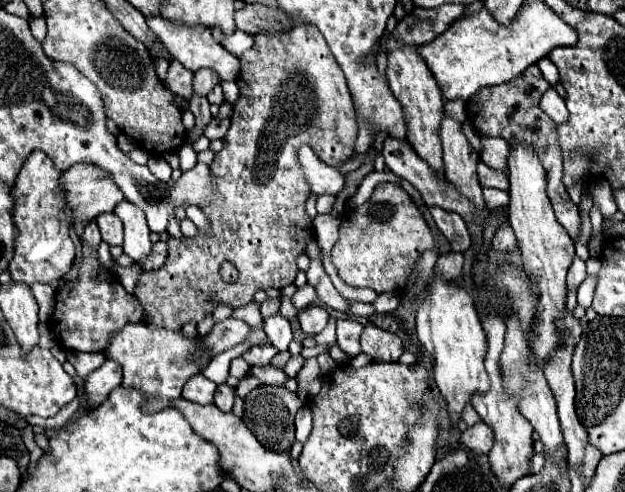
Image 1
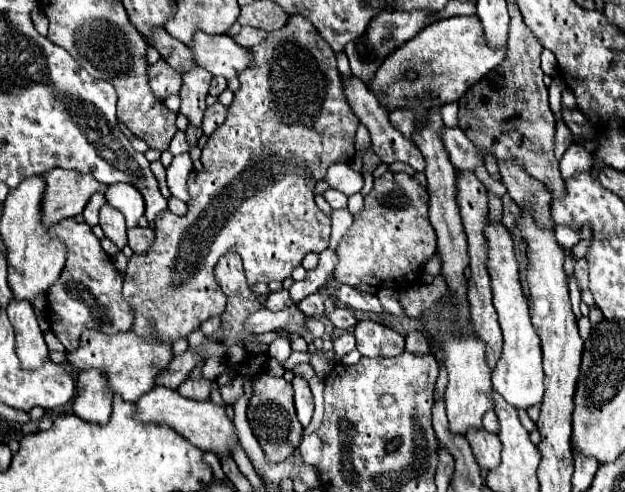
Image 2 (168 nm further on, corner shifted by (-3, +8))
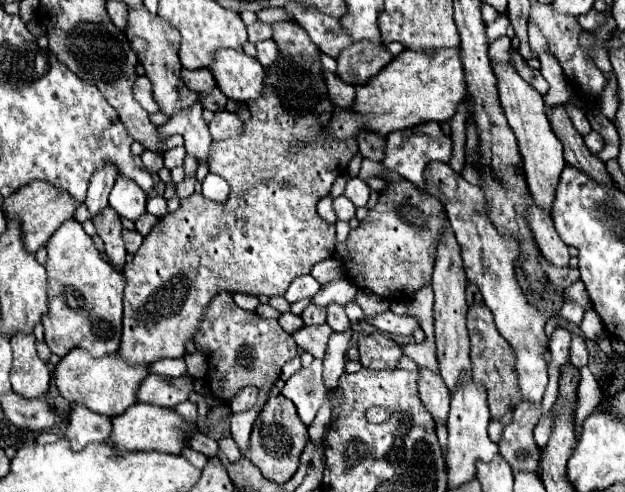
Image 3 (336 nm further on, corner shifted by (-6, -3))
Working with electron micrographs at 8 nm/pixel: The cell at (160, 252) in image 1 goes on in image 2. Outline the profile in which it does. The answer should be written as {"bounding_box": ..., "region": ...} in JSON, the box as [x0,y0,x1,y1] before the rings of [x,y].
{"bounding_box":[127,227,155,253],"region":[[[135,227],[135,229],[127,229],[127,237],[133,253],[147,253],[147,249],[155,241],[155,231],[151,227]]]}

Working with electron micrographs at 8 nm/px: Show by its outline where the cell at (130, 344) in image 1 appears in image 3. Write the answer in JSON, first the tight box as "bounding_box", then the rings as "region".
{"bounding_box":[54,348,148,418],"region":[[[74,348],[64,358],[60,358],[54,370],[54,382],[56,382],[60,396],[64,396],[72,406],[84,404],[96,414],[114,418],[136,402],[136,388],[140,386],[146,374],[148,374],[148,366],[128,364],[118,354],[92,358],[82,348]]]}

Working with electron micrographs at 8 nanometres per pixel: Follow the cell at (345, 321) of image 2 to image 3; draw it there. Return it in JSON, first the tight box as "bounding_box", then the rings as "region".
{"bounding_box":[326,304,350,332],"region":[[[328,304],[326,314],[328,314],[328,316],[326,316],[326,324],[328,324],[334,332],[344,332],[344,330],[350,326],[350,320],[348,320],[342,304]]]}

